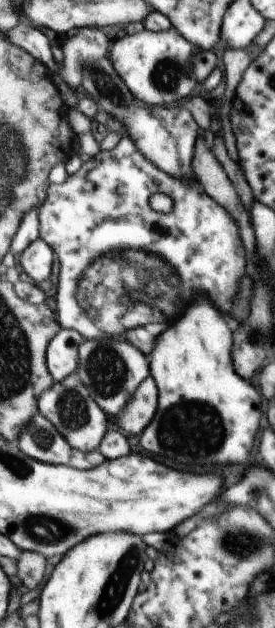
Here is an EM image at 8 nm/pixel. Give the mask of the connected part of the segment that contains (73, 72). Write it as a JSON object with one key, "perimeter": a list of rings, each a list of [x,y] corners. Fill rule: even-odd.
{"perimeter":[[[81,28],[62,41],[63,69],[59,76],[75,92],[81,93],[83,63],[108,55],[109,39],[100,28]]]}

